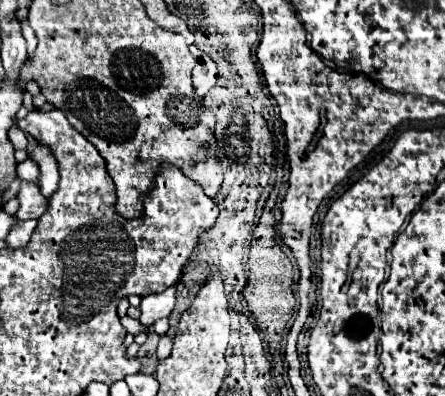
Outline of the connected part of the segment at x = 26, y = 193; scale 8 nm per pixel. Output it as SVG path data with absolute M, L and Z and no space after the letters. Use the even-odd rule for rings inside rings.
M22 181L20 191L18 191L18 201L20 201L20 209L16 213L18 219L38 219L46 207L48 207L48 199L40 193L40 189L34 183Z

